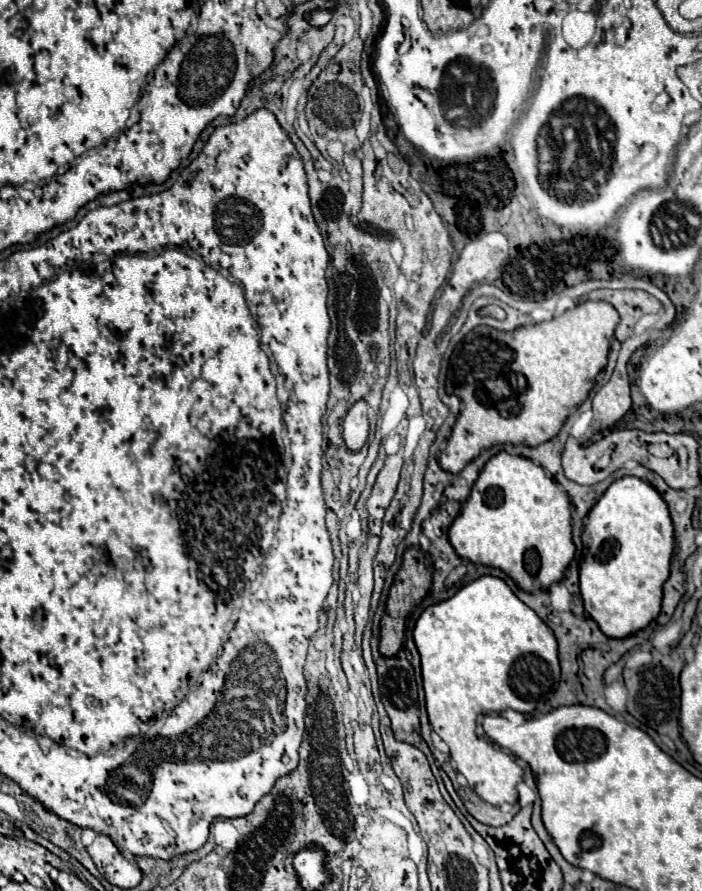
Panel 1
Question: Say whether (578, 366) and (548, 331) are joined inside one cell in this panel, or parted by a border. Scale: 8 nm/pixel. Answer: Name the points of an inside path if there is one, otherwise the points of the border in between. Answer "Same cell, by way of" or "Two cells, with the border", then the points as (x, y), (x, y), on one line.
Same cell, by way of (573, 354)

